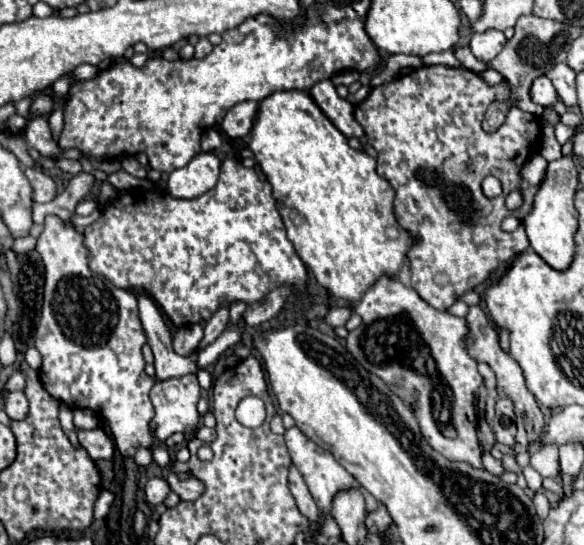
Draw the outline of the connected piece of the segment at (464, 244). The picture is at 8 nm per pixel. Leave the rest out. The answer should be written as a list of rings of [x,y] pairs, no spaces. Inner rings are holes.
[[[422,66],[406,76],[394,78],[388,84],[372,88],[368,98],[360,102],[354,112],[356,120],[366,132],[368,144],[378,152],[378,176],[388,180],[396,192],[396,222],[414,238],[414,244],[406,254],[410,260],[412,288],[424,302],[442,312],[446,312],[466,290],[482,284],[498,266],[510,262],[530,246],[522,224],[514,232],[504,232],[500,224],[506,216],[522,220],[528,214],[528,208],[532,208],[536,186],[530,186],[522,192],[524,202],[516,210],[508,210],[504,200],[512,190],[520,188],[520,168],[536,152],[536,144],[542,140],[540,122],[512,106],[504,124],[494,134],[486,134],[482,130],[486,108],[496,100],[508,100],[508,96],[510,92],[506,82],[488,86],[476,72],[468,68]],[[488,174],[496,176],[502,184],[502,194],[496,198],[486,198],[480,190],[480,184]]]

